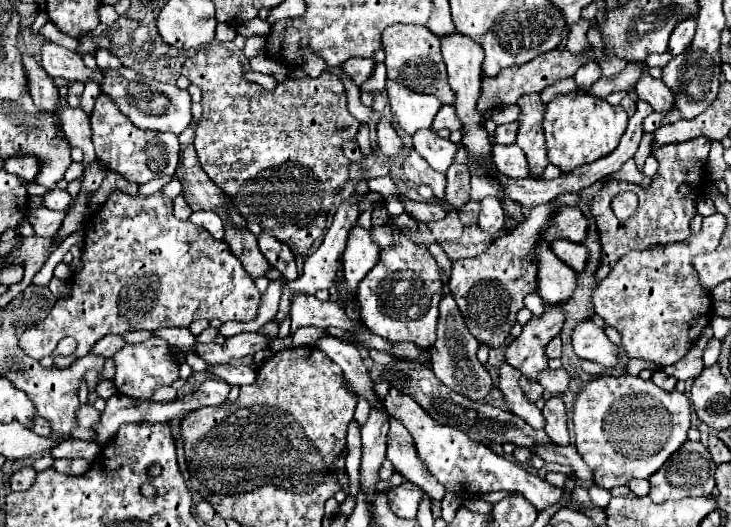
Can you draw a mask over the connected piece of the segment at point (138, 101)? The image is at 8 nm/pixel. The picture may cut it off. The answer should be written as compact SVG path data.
M116 68L116 70L104 70L104 84L102 92L112 96L120 112L126 114L138 128L148 128L148 130L158 130L158 132L172 132L172 134L182 134L186 126L192 122L190 116L190 94L186 90L180 90L174 84L160 84L156 80L150 80L146 76L140 76L138 72L130 68Z

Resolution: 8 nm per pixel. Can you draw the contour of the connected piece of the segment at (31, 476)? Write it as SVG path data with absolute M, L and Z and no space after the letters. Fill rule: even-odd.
M20 468L18 472L12 474L12 478L10 478L10 488L22 492L22 490L28 490L34 480L36 480L36 470L34 470L34 468Z

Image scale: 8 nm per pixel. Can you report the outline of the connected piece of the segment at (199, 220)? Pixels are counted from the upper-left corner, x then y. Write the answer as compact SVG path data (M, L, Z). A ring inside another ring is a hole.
M212 210L194 212L194 214L190 216L190 222L196 224L196 226L200 226L200 228L204 228L204 230L208 230L210 236L216 238L216 240L222 240L222 236L224 236L222 220L220 220L220 216L218 216L216 212L212 212Z

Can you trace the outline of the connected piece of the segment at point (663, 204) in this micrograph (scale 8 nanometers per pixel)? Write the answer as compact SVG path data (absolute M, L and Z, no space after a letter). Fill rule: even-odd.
M700 136L694 140L688 140L684 144L668 144L656 150L656 158L660 162L660 168L656 176L652 178L650 188L642 190L636 184L624 182L624 180L610 180L600 188L598 196L592 200L592 214L596 218L598 230L600 230L600 240L602 240L602 260L600 268L596 272L596 280L602 280L612 266L622 258L624 254L632 250L646 250L656 244L672 244L672 242L684 242L690 236L690 218L696 214L696 194L682 196L678 192L680 182L690 182L698 188L704 188L708 184L708 178L704 174L704 166L708 160L710 152L710 140ZM626 190L634 190L634 194L640 198L638 210L628 218L628 220L618 220L612 214L610 200Z

